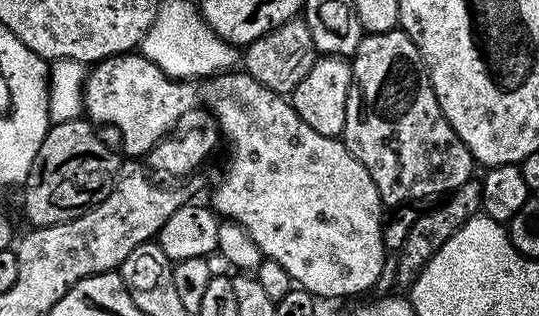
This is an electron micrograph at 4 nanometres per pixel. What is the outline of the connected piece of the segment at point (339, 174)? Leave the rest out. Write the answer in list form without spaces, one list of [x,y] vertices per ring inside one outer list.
[[[139,52],[119,54],[103,58],[87,71],[82,83],[82,110],[93,123],[101,127],[113,126],[120,133],[125,155],[144,156],[173,133],[185,116],[200,105],[209,106],[219,133],[223,137],[225,134],[236,149],[224,179],[212,194],[211,209],[221,219],[238,223],[266,258],[278,260],[278,264],[290,272],[293,283],[301,290],[309,290],[317,299],[352,298],[355,294],[366,293],[379,280],[386,257],[380,223],[382,203],[374,180],[370,180],[370,172],[358,164],[340,138],[314,132],[285,95],[258,84],[258,80],[246,72],[236,73],[214,74],[203,80],[181,80],[173,78]]]

